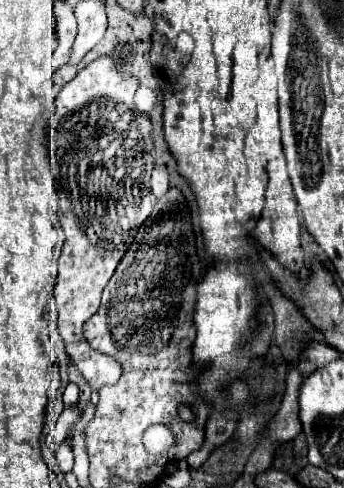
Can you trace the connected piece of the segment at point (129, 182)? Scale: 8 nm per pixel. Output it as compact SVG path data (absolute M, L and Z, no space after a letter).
M98 57L62 87L60 95L56 97L56 111L48 119L46 127L46 149L50 155L50 167L60 201L58 217L66 235L54 287L58 307L58 331L64 339L66 353L78 365L92 389L114 383L120 377L120 363L88 347L82 335L82 323L96 313L102 289L110 281L124 251L134 241L138 227L150 219L150 211L154 205L154 193L150 189L150 173L154 167L152 121L134 105L134 93L138 85L138 77L118 67L112 57Z

